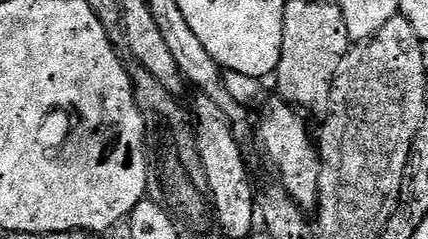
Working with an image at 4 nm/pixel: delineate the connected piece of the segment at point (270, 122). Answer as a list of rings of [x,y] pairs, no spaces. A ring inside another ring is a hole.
[[[271,97],[271,102],[263,101],[262,115],[256,118],[256,138],[258,146],[266,157],[266,162],[278,173],[277,181],[283,190],[290,195],[294,203],[303,208],[314,208],[318,204],[318,181],[320,180],[320,164],[318,147],[312,137],[312,130],[306,127],[295,107],[285,98]]]

